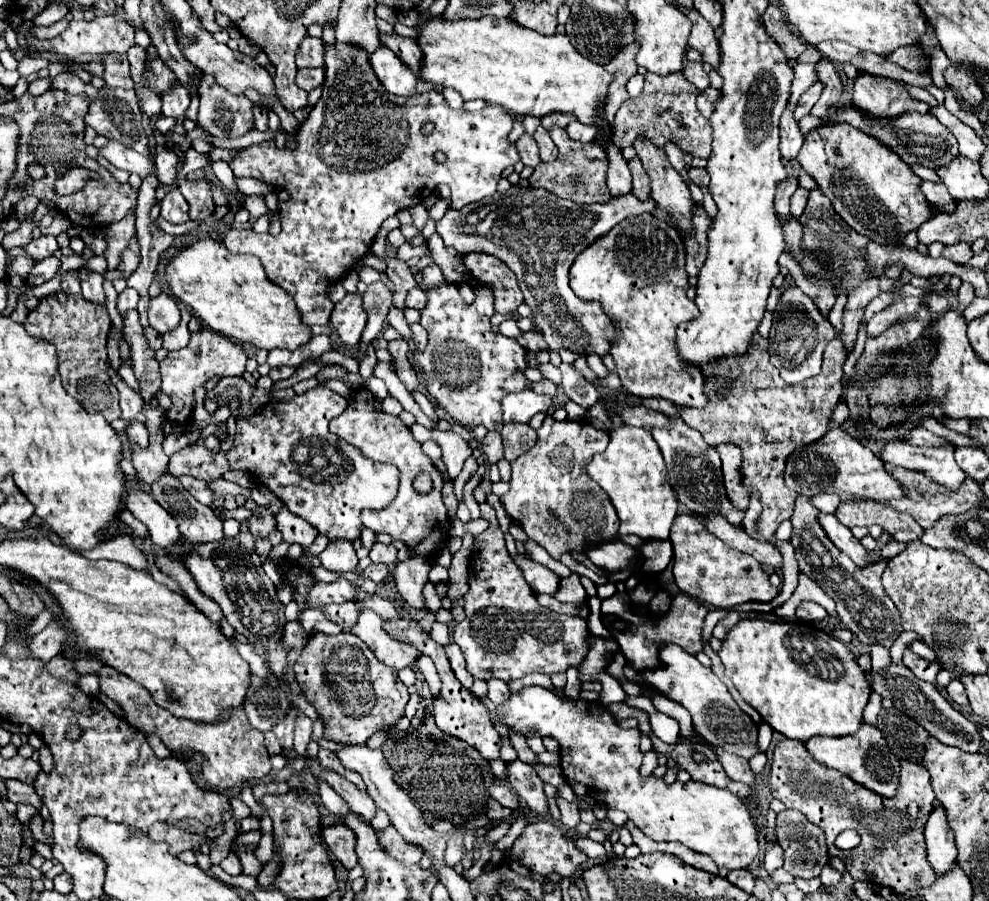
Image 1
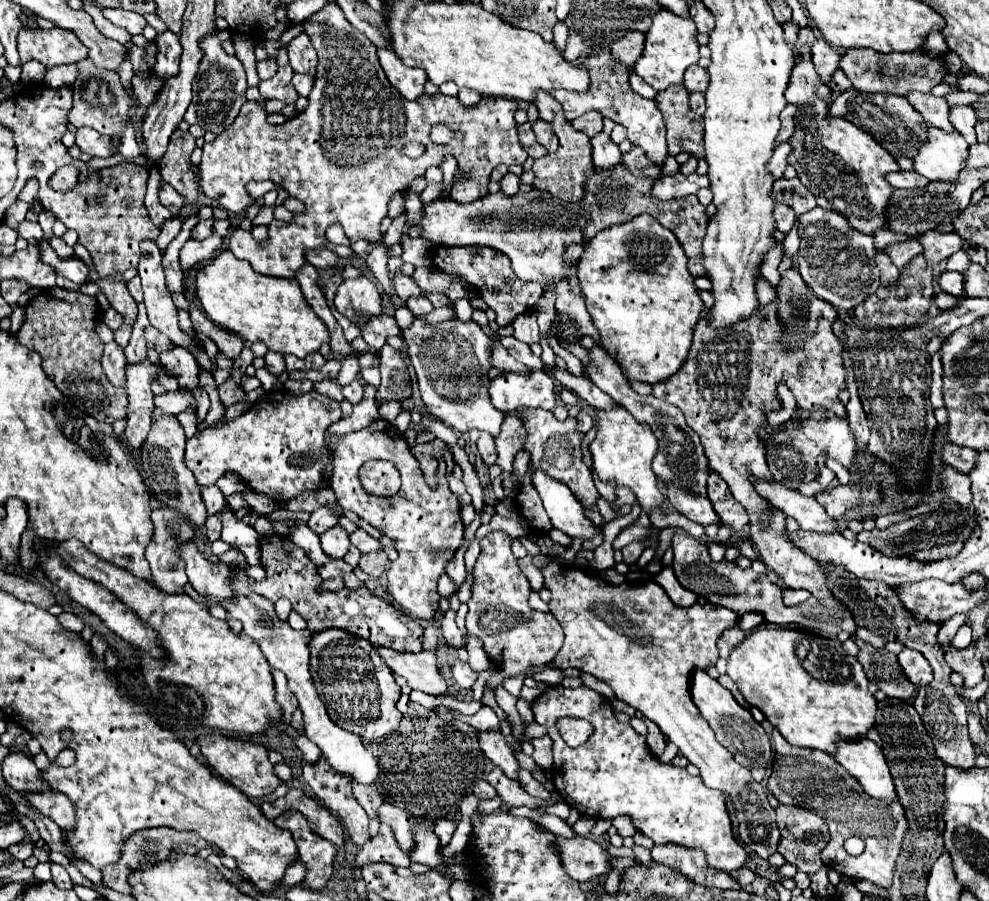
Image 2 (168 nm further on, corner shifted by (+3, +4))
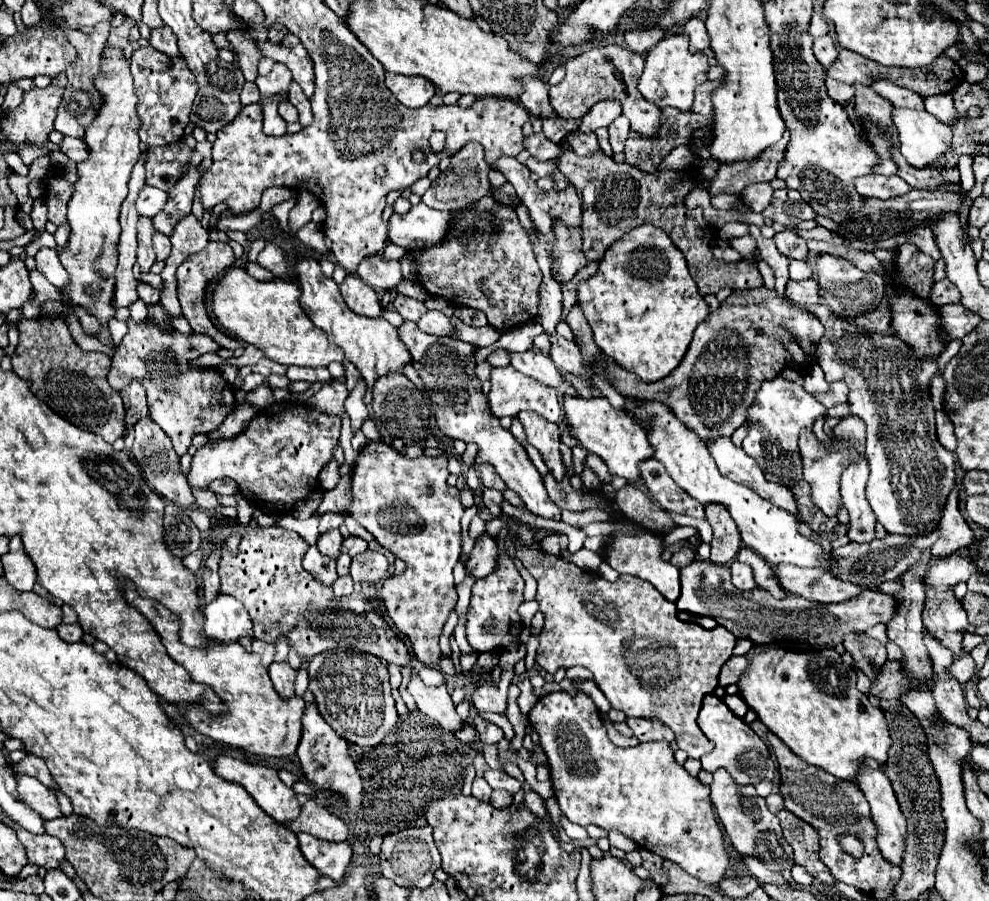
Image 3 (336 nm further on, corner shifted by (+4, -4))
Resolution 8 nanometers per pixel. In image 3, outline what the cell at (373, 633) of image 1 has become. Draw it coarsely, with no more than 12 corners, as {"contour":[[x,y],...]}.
{"contour":[[418,675],[408,691],[420,713],[448,733],[460,731],[466,721],[454,711],[446,685],[428,687]]}

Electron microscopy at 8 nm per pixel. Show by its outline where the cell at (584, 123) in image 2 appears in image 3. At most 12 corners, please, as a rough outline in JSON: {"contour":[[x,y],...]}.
{"contour":[[612,99],[596,103],[582,119],[580,131],[608,127],[622,115]]}

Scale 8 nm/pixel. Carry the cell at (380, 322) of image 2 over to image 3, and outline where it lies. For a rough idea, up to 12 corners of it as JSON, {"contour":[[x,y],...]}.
{"contour":[[296,259],[304,313],[372,387],[412,355],[396,327],[346,307],[318,259]]}

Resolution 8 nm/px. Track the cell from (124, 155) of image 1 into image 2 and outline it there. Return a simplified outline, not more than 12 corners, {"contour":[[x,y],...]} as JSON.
{"contour":[[79,129],[77,145],[93,157],[111,157],[117,147],[95,129]]}

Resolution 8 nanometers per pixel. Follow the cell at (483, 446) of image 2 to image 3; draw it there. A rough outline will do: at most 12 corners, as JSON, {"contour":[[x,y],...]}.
{"contour":[[488,463],[478,467],[484,487],[498,491],[506,483],[498,479],[498,473]]}

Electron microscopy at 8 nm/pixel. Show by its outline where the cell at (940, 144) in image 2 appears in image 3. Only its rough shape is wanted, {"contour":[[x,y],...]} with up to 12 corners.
{"contour":[[892,109],[900,151],[922,169],[952,139],[926,109]]}

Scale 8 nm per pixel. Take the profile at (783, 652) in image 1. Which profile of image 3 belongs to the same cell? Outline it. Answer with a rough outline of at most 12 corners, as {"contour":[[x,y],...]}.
{"contour":[[762,647],[740,697],[842,781],[892,737],[834,649]]}

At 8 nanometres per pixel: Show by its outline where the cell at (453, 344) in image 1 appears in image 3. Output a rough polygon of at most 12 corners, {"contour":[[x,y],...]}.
{"contour":[[398,327],[436,423],[476,443],[534,515],[560,521],[526,449],[492,415],[474,345]]}

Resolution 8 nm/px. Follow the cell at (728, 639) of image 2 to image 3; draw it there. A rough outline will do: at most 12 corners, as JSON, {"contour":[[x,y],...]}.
{"contour":[[730,657],[720,671],[720,687],[738,683],[746,657]]}

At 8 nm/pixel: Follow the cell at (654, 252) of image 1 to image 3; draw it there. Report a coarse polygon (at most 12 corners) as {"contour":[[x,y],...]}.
{"contour":[[650,223],[578,283],[594,343],[646,383],[710,313]]}

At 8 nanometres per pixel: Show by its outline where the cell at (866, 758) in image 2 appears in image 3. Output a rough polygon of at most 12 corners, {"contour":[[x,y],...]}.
{"contour":[[884,771],[858,775],[878,849],[900,867],[906,817]]}

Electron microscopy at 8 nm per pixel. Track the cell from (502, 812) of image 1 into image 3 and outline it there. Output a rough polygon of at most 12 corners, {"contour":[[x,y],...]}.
{"contour":[[476,777],[472,783],[472,795],[488,801],[492,787],[484,777]]}

